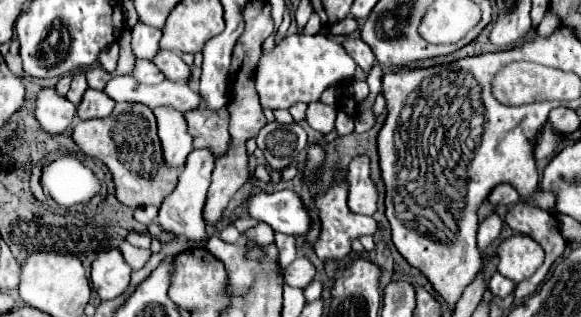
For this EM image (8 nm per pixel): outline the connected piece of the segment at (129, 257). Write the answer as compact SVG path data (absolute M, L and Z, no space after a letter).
M125 240L125 242L121 242L119 250L121 250L121 254L123 254L125 262L127 262L133 270L143 268L143 266L147 264L147 260L151 258L151 250L141 250L141 248L135 248L135 246L131 246L127 240Z

